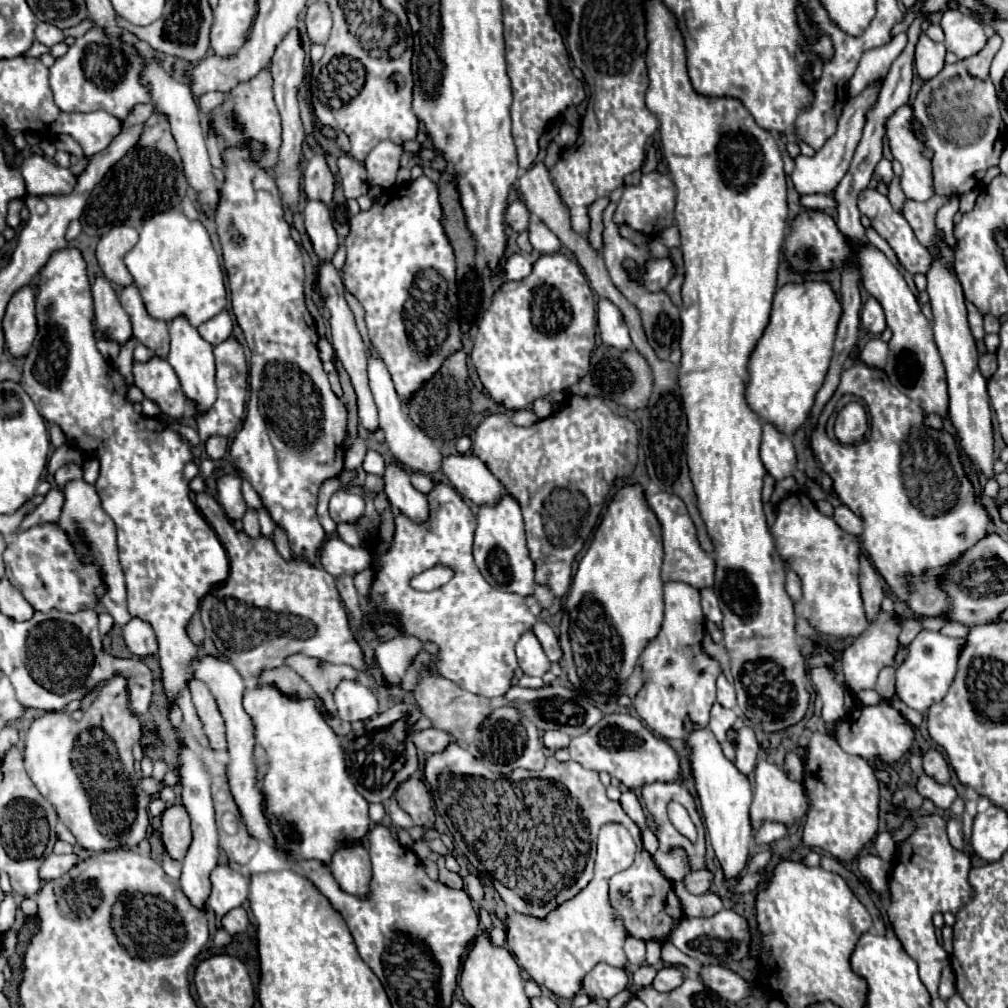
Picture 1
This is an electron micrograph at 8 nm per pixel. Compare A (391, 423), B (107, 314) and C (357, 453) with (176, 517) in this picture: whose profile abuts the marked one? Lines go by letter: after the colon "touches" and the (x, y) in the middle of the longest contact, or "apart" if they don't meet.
A: apart
B: touches (93, 305)
C: apart

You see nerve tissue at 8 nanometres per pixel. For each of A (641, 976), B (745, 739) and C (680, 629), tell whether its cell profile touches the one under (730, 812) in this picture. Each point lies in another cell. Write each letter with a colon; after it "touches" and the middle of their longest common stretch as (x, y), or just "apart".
A: apart
B: touches (741, 772)
C: touches (699, 729)

